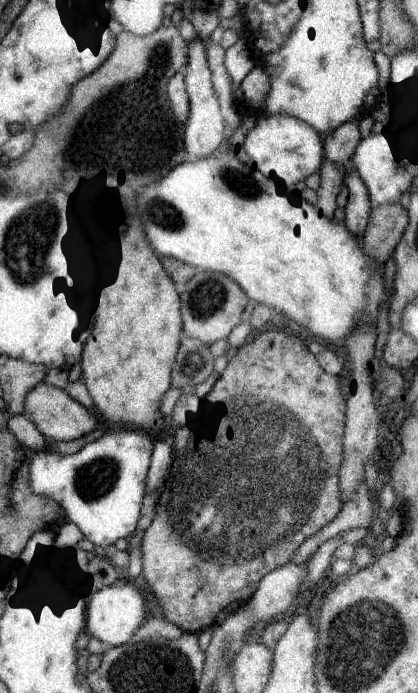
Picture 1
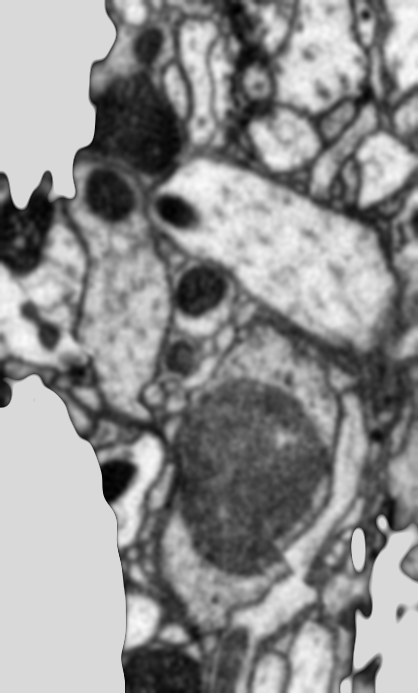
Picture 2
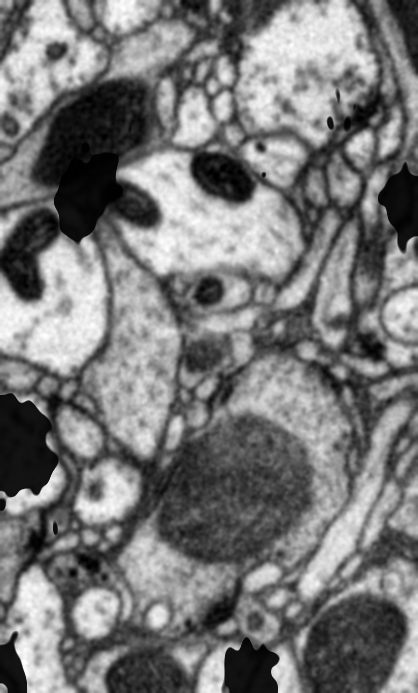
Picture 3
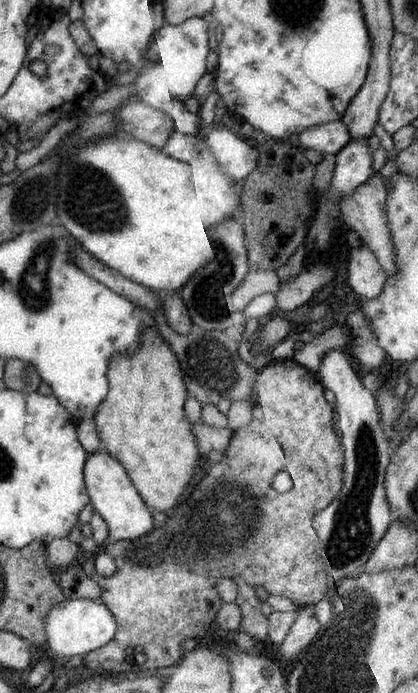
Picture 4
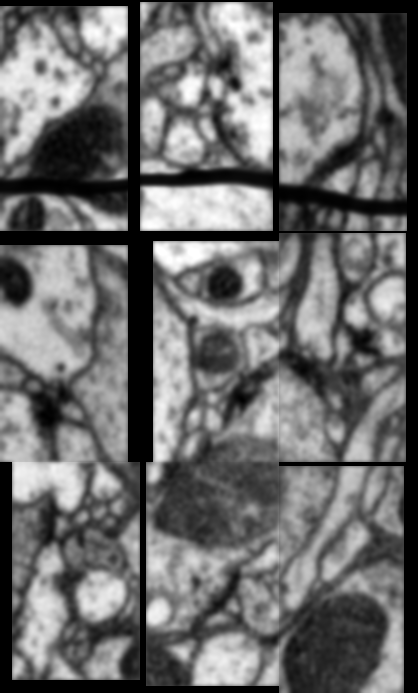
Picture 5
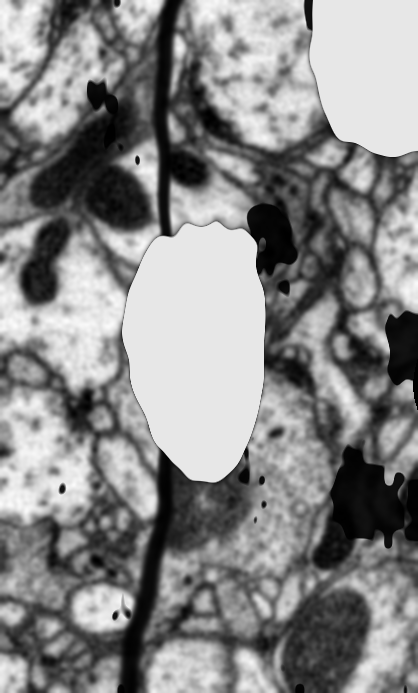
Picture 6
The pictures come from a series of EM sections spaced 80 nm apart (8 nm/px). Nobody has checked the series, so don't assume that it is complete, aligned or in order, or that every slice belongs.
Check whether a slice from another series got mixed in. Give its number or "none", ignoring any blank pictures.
none

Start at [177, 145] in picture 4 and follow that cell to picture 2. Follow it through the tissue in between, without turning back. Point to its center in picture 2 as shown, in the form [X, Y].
[194, 37]

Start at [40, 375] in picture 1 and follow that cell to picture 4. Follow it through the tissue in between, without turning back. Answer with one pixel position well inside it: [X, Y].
[18, 376]

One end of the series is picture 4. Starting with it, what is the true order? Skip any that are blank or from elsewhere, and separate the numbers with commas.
4, 6, 5, 3, 1, 2

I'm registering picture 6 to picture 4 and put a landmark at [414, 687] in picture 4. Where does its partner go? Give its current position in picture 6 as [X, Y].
[395, 692]

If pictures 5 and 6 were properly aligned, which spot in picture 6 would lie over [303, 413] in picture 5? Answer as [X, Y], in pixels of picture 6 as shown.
[291, 411]

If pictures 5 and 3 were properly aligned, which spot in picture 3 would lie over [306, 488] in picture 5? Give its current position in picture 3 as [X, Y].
[321, 490]

